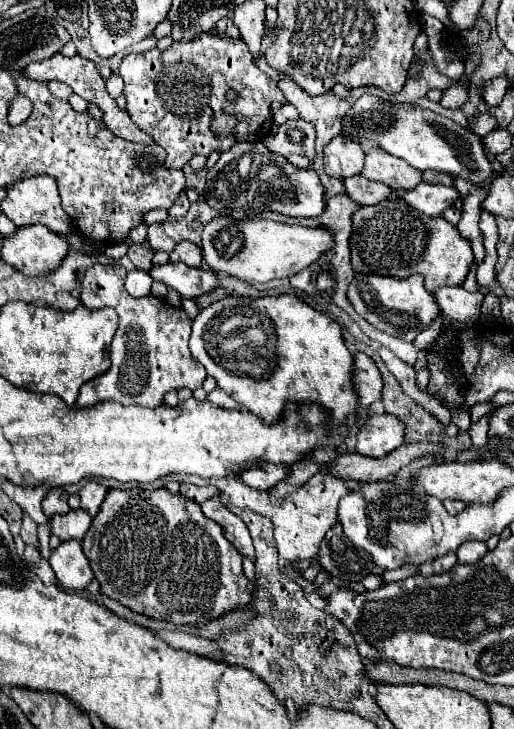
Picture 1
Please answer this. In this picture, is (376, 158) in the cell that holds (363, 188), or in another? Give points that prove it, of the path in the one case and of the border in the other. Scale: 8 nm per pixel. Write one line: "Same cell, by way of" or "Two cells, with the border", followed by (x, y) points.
Two cells, with the border (362, 173), (364, 176), (366, 176), (366, 178), (369, 178), (374, 182), (386, 184), (386, 186), (389, 186), (391, 189), (393, 189)

